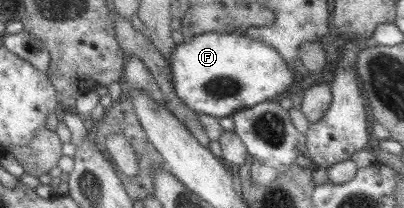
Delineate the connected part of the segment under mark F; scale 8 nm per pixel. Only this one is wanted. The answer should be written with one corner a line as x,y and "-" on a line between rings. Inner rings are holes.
238,32
203,33
192,36
175,45
168,62
171,67
171,84
177,97
196,113
215,118
232,116
234,112
249,108
259,102
276,100
287,91
287,87
294,79
300,79
297,72
283,61
283,57
271,45
253,40

